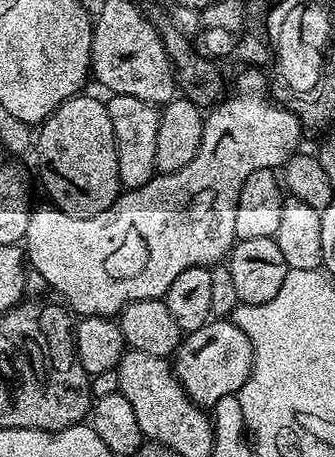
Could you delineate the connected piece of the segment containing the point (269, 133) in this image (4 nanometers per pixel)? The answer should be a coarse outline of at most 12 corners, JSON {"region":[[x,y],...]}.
{"region":[[259,69],[198,156],[89,218],[33,209],[27,261],[112,318],[223,263],[253,172],[301,149]]}

